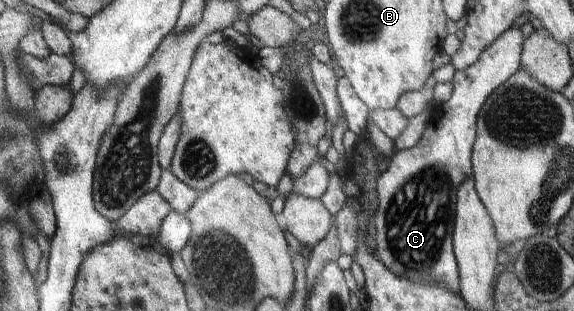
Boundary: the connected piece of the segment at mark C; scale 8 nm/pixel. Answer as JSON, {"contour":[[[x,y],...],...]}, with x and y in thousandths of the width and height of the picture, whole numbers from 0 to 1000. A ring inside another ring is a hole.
{"contour":[[[895,84],[887,87],[873,116],[868,116],[845,161],[834,177],[829,203],[824,203],[817,219],[805,228],[793,228],[787,251],[787,293],[784,312],[768,334],[763,334],[753,354],[747,376],[747,389],[742,395],[742,408],[735,424],[733,441],[728,447],[721,473],[714,479],[700,479],[685,492],[679,502],[674,543],[660,566],[653,559],[653,595],[650,617],[657,633],[657,656],[650,691],[650,720],[653,733],[653,823],[657,836],[662,836],[671,862],[676,862],[685,881],[700,887],[702,897],[720,904],[721,910],[765,910],[772,926],[782,929],[787,942],[798,945],[798,875],[791,817],[787,807],[787,733],[791,669],[794,659],[794,611],[796,601],[812,576],[821,569],[819,534],[819,495],[822,486],[822,463],[829,434],[829,373],[838,347],[838,338],[845,328],[847,309],[852,309],[854,296],[859,296],[861,283],[866,283],[871,270],[876,270],[895,232],[901,232],[908,219],[906,206],[906,167],[909,164],[911,113],[908,113],[906,90]]]}

